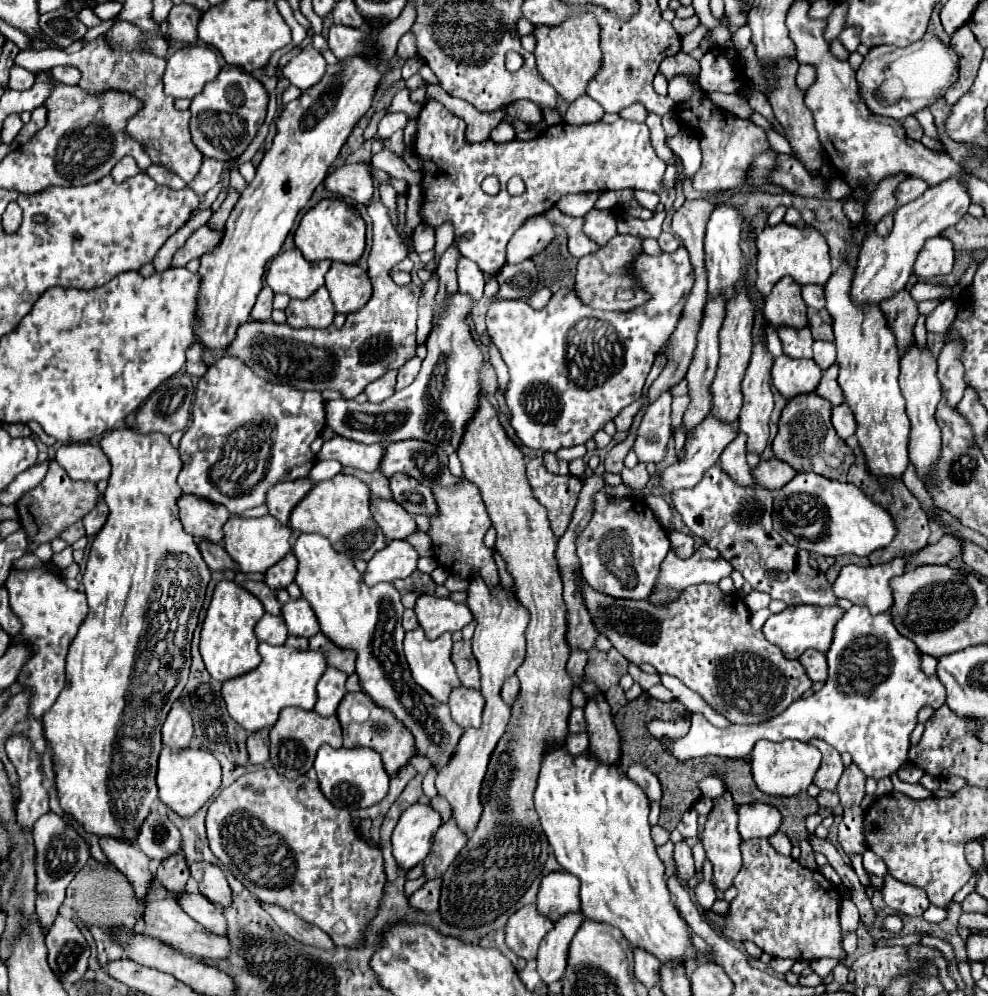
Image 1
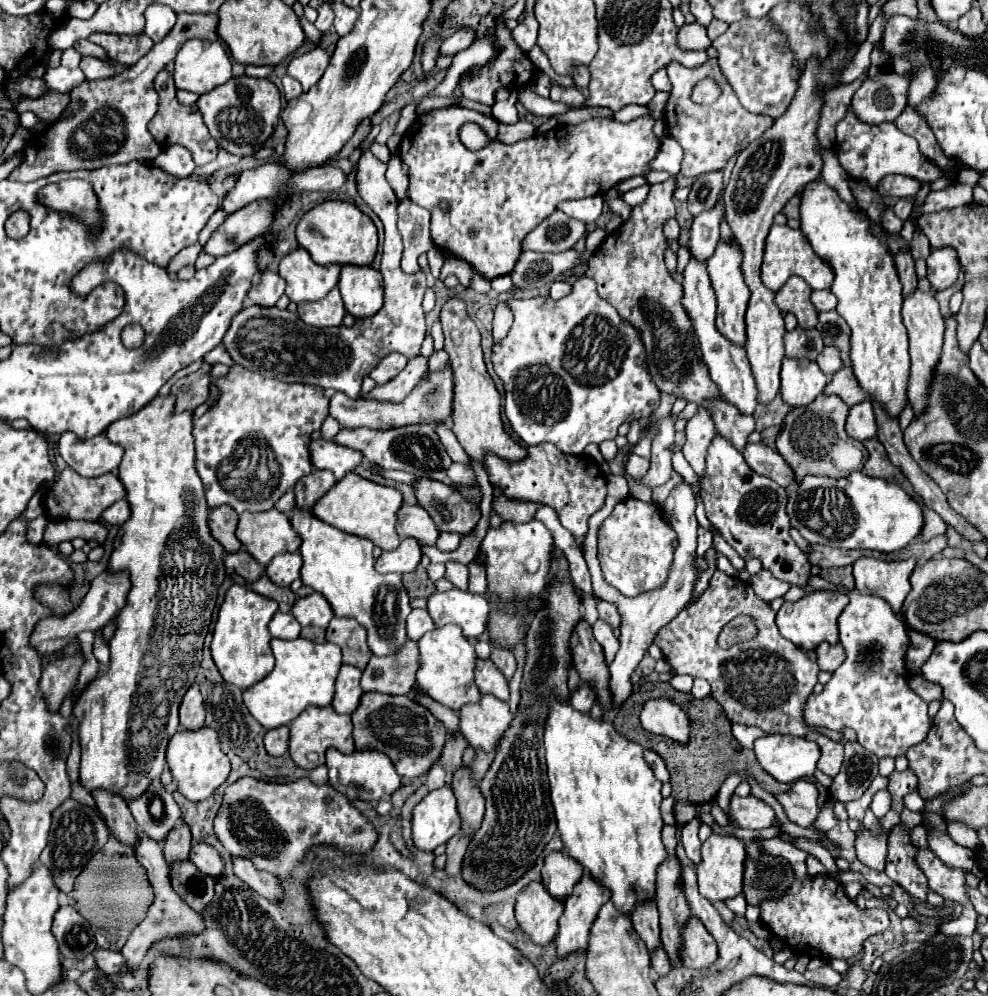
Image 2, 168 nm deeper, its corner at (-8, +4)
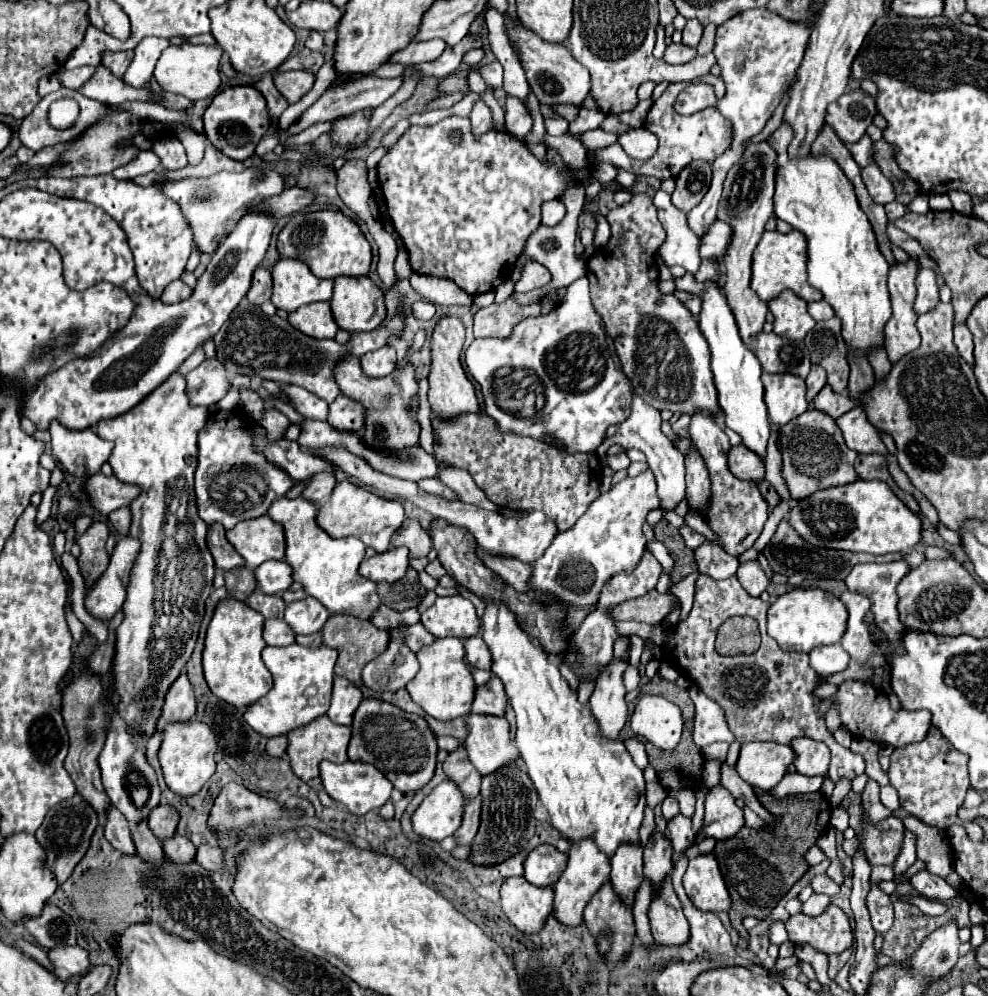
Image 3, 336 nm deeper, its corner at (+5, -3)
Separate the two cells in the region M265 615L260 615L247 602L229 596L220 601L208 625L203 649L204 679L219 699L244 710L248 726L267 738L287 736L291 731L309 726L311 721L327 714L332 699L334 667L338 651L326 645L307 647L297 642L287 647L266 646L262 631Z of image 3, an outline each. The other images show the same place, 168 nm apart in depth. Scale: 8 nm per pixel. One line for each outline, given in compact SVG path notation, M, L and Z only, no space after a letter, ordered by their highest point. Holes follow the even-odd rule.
M229 596L218 603L206 632L202 656L204 679L219 699L243 710L267 695L274 685L262 658L266 647L262 636L265 617L247 602Z
M295 642L287 647L266 646L262 658L274 685L267 695L244 710L248 726L267 738L287 736L291 731L309 726L311 721L327 714L332 699L333 672L338 659L336 649L322 644L307 647Z

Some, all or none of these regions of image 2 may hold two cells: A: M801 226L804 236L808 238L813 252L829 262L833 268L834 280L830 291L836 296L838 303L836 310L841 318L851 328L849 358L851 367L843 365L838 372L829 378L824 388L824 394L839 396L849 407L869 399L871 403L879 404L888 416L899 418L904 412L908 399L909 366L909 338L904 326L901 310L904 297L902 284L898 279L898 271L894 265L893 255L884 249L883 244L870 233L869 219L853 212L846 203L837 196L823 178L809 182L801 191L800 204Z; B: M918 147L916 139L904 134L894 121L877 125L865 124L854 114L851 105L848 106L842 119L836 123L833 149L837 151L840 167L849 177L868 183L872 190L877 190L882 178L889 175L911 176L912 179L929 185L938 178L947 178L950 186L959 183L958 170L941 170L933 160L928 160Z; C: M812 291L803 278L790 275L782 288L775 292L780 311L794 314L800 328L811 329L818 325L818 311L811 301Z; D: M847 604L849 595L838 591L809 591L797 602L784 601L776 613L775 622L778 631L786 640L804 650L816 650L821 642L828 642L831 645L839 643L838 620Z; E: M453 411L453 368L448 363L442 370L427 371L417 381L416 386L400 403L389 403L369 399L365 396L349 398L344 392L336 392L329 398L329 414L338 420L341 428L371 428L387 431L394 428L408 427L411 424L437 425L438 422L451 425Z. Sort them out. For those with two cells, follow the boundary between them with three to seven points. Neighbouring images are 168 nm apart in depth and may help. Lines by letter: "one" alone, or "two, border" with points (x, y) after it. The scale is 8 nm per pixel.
A: two, border (851, 367), (851, 372), (859, 388), (867, 398)
B: one
C: one
D: one
E: one

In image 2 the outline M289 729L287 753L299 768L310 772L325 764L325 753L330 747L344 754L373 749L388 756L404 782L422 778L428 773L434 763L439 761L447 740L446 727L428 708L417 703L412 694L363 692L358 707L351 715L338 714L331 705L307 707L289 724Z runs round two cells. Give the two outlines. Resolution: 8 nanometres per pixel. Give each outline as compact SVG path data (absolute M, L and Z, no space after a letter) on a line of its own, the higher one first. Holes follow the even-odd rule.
M363 692L358 707L351 712L355 750L383 752L396 768L401 779L409 782L422 778L439 761L447 740L446 727L440 720L417 703L412 694L390 695L381 692Z
M331 705L328 707L307 707L289 724L289 746L287 753L297 767L310 772L325 764L325 753L330 747L337 748L344 754L355 751L353 722L351 715L338 714Z

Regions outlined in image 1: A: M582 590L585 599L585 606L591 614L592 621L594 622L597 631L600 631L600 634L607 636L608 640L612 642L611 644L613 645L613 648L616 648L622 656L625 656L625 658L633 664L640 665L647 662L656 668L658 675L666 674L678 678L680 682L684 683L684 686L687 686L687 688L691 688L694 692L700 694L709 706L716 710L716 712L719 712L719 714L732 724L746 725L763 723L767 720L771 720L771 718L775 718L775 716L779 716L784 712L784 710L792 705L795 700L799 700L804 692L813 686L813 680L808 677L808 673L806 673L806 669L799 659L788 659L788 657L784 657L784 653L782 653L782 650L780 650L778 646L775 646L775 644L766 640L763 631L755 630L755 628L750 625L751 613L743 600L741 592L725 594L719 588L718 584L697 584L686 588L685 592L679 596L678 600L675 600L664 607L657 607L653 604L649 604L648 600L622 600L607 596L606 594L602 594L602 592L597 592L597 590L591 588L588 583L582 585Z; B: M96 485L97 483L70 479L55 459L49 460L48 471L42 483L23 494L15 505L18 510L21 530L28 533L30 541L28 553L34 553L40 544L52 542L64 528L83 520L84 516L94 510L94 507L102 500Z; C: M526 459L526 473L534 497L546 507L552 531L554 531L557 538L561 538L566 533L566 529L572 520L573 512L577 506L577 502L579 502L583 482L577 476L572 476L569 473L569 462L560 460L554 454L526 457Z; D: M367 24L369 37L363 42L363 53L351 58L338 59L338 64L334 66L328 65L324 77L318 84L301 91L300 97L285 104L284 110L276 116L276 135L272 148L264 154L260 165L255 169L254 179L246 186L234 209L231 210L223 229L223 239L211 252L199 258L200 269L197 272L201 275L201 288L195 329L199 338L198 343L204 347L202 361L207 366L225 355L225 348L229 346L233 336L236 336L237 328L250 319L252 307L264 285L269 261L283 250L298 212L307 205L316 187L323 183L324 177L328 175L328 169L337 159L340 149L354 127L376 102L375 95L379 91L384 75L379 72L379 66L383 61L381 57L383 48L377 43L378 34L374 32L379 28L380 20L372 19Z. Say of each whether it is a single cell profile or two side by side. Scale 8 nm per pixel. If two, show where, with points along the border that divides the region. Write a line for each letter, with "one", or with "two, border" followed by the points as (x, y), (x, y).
A: one
B: one
C: two, border (544, 456), (544, 465), (549, 470), (558, 474), (568, 474)
D: one

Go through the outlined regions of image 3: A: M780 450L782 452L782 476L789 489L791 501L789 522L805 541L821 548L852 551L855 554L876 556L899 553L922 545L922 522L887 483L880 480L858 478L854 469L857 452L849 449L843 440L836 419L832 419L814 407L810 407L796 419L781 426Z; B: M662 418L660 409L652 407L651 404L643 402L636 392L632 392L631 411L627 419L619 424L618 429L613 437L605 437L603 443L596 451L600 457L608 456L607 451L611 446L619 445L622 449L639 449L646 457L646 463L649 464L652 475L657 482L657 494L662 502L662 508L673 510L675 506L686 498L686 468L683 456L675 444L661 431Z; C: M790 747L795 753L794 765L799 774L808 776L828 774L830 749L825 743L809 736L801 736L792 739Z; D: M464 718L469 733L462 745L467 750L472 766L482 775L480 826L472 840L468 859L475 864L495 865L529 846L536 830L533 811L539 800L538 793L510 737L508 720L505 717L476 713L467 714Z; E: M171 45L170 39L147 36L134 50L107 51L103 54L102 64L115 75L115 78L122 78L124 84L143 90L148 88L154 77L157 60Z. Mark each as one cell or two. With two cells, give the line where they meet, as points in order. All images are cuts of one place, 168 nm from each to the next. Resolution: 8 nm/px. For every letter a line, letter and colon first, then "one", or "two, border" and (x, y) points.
A: two, border (858, 478), (846, 484), (817, 490), (794, 502)
B: one
C: one
D: two, border (520, 760), (516, 763), (508, 763), (482, 776)
E: two, border (134, 50), (132, 59), (124, 70), (122, 77)

